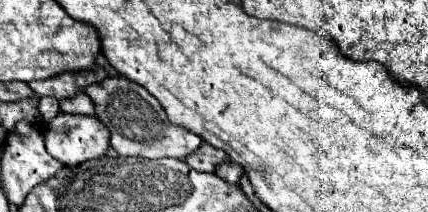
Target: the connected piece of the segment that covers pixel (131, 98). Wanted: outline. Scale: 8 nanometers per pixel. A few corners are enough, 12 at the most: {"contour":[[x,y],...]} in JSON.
{"contour":[[127,78],[85,88],[121,156],[185,158],[201,138],[173,126]]}

